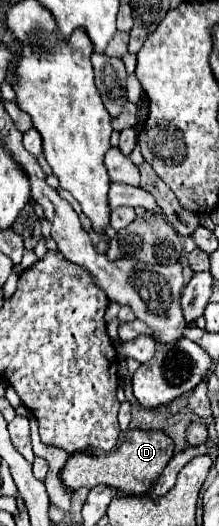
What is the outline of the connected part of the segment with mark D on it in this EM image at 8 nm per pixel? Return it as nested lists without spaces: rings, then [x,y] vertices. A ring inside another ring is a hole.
[[[129,429],[125,433],[123,443],[107,455],[101,457],[87,453],[71,455],[61,471],[61,481],[71,491],[77,491],[81,487],[91,489],[95,485],[107,485],[119,491],[121,495],[145,495],[159,479],[171,457],[173,457],[173,441],[163,431]]]

